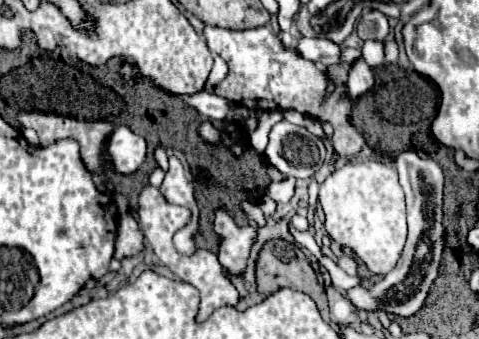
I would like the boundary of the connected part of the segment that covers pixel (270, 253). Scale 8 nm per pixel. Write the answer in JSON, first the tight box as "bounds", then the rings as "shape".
{"bounds":[257,240,329,322],"shape":[[[271,240],[263,246],[263,250],[259,254],[259,260],[257,260],[257,286],[259,286],[257,292],[259,292],[261,298],[265,298],[265,296],[269,296],[269,294],[273,294],[275,290],[281,290],[281,288],[293,288],[293,290],[311,294],[311,298],[315,298],[315,302],[317,302],[319,312],[329,322],[329,306],[327,306],[325,288],[317,282],[315,270],[311,268],[311,262],[307,260],[307,256],[295,244],[289,244],[289,242],[283,242],[283,240]]]}

